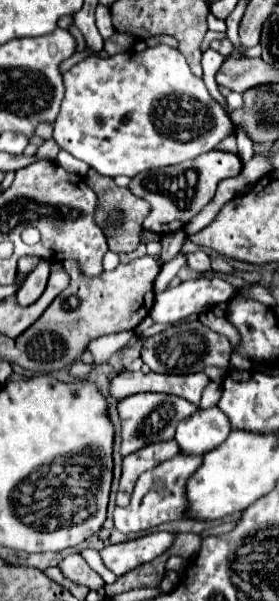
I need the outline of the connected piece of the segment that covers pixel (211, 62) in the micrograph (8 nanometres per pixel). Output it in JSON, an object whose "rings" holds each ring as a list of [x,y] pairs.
{"rings":[[[206,49],[204,55],[202,55],[202,69],[204,69],[204,77],[202,77],[202,79],[204,79],[204,83],[206,83],[206,87],[212,98],[218,101],[229,114],[231,111],[227,107],[225,97],[219,92],[218,84],[215,80],[216,71],[220,69],[223,61],[224,57],[222,57],[218,51]]]}

